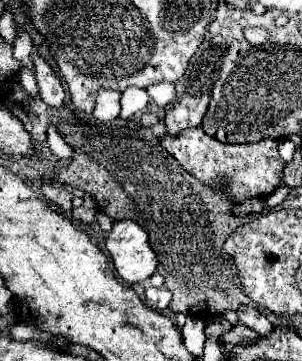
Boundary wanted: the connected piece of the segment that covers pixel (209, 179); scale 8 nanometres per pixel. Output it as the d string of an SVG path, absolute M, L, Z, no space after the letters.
M196 127L196 129L186 129L178 137L170 137L168 133L164 133L160 143L190 175L216 189L222 187L228 189L236 203L244 203L246 199L252 197L270 195L280 185L282 169L286 165L278 155L276 149L278 141L274 139L262 139L258 143L248 143L248 145L226 145L212 139L200 127Z

